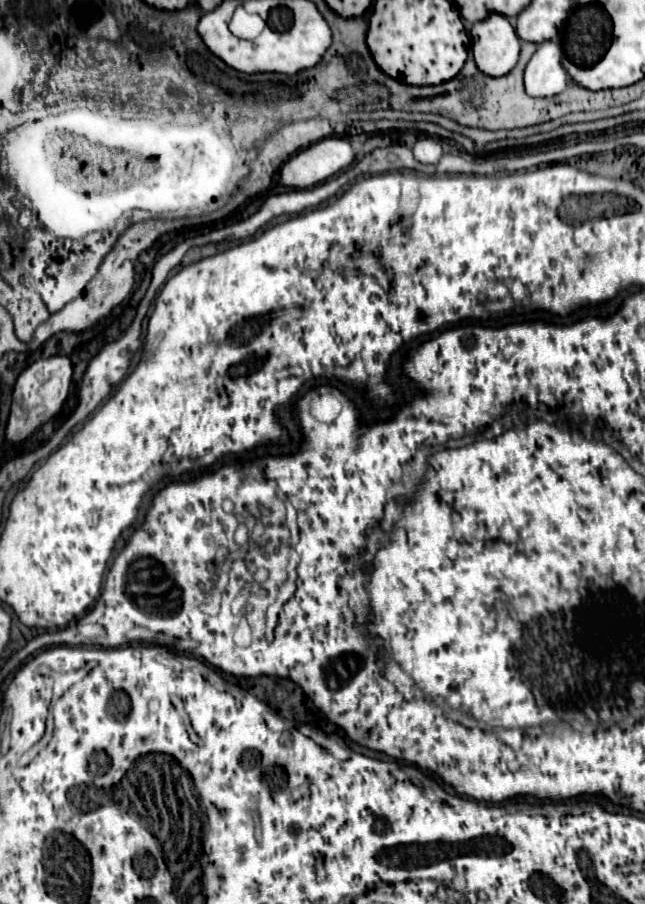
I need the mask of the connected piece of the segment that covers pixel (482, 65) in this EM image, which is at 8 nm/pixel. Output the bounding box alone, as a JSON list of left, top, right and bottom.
[472,15,520,77]

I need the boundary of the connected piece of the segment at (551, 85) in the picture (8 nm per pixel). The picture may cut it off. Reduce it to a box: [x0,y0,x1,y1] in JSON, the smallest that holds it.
[524,41,568,97]

